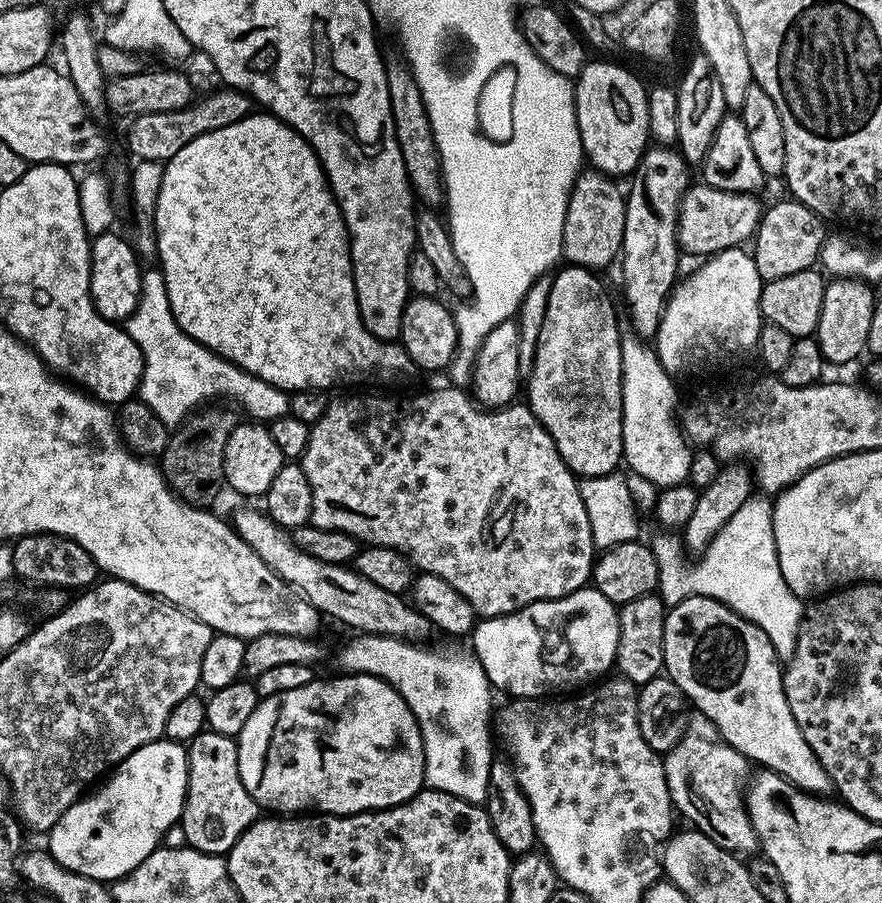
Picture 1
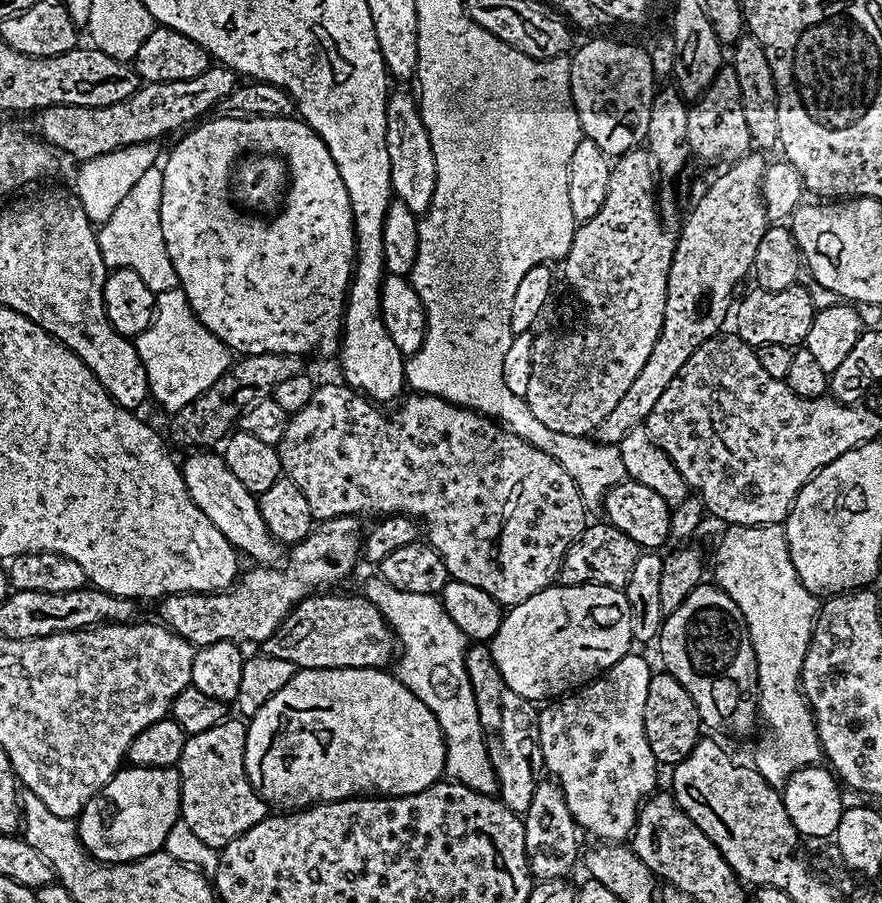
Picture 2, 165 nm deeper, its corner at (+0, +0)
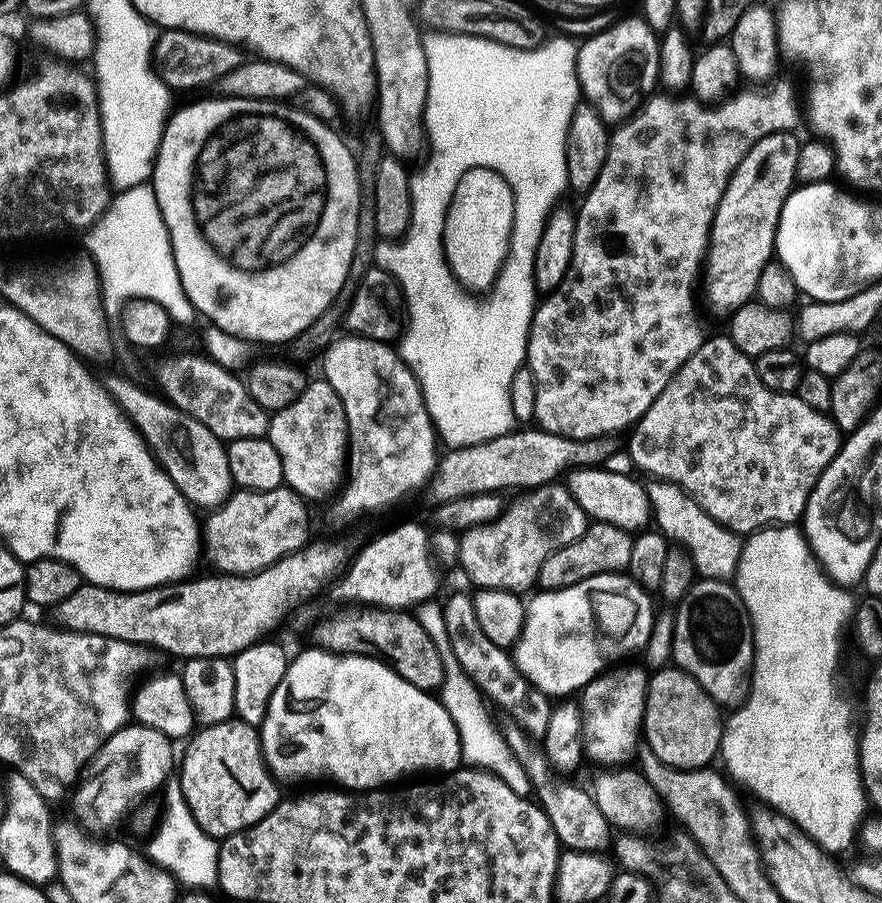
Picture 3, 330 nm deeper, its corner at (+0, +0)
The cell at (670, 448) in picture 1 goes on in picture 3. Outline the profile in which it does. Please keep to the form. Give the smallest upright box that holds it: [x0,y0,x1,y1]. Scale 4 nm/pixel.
[646,478,742,581]

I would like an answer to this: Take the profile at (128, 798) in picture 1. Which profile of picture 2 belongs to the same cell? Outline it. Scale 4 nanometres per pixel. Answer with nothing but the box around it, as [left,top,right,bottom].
[78,766,180,864]

